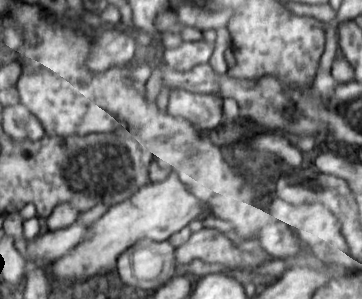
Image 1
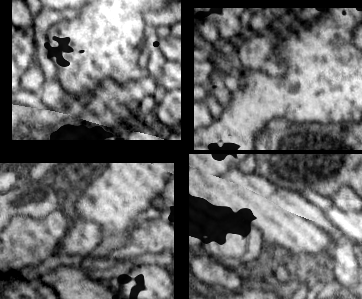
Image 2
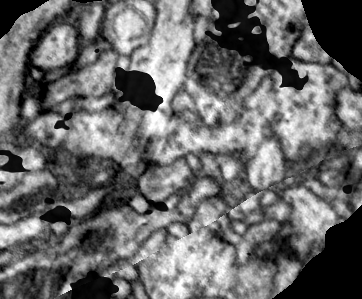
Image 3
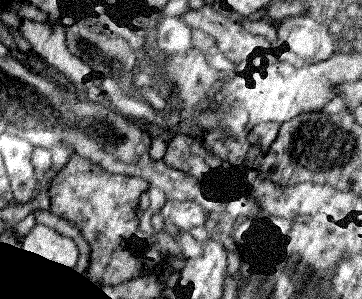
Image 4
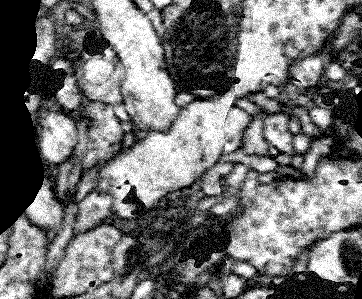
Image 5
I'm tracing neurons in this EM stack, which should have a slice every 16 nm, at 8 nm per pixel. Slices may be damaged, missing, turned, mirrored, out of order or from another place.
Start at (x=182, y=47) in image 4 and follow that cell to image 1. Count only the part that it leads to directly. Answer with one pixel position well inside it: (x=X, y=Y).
(x=278, y=240)

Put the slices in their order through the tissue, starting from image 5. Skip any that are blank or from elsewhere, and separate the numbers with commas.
5, 2, 1, 3, 4

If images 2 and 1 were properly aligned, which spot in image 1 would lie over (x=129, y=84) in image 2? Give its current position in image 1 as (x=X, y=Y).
(x=246, y=84)

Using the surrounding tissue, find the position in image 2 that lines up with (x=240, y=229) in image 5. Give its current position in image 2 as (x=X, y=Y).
(x=88, y=79)

